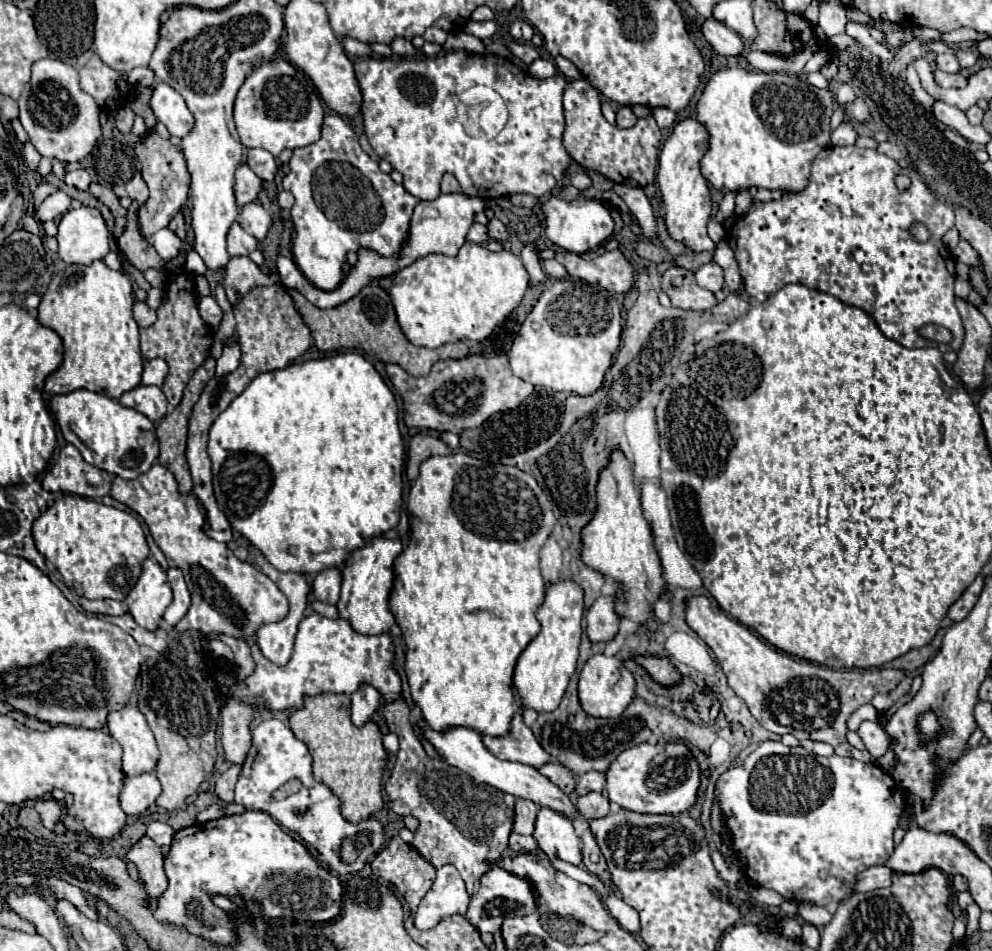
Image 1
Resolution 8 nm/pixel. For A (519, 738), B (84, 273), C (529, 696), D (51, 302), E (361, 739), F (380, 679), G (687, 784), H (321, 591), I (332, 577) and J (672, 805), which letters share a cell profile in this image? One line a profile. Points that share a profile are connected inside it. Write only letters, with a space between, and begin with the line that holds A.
A
B D
C
E
F
G J
H I

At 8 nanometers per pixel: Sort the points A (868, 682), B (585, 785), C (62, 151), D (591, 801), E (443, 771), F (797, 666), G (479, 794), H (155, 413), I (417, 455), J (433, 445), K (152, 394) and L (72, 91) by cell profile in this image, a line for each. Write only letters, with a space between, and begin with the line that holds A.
A F
B
C L
D
E G
H K
I J

